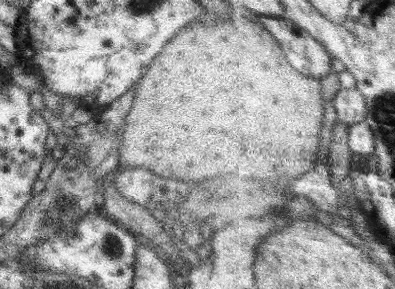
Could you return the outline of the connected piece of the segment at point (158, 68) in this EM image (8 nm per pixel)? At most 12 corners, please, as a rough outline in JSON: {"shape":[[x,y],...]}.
{"shape":[[192,21],[121,168],[294,182],[328,101],[266,27]]}

